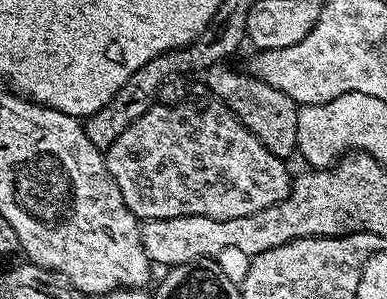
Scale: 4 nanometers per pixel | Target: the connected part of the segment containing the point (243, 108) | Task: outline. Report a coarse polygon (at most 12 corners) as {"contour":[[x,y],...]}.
{"contour":[[207,68],[205,87],[272,154],[293,157],[300,105],[249,70]]}

